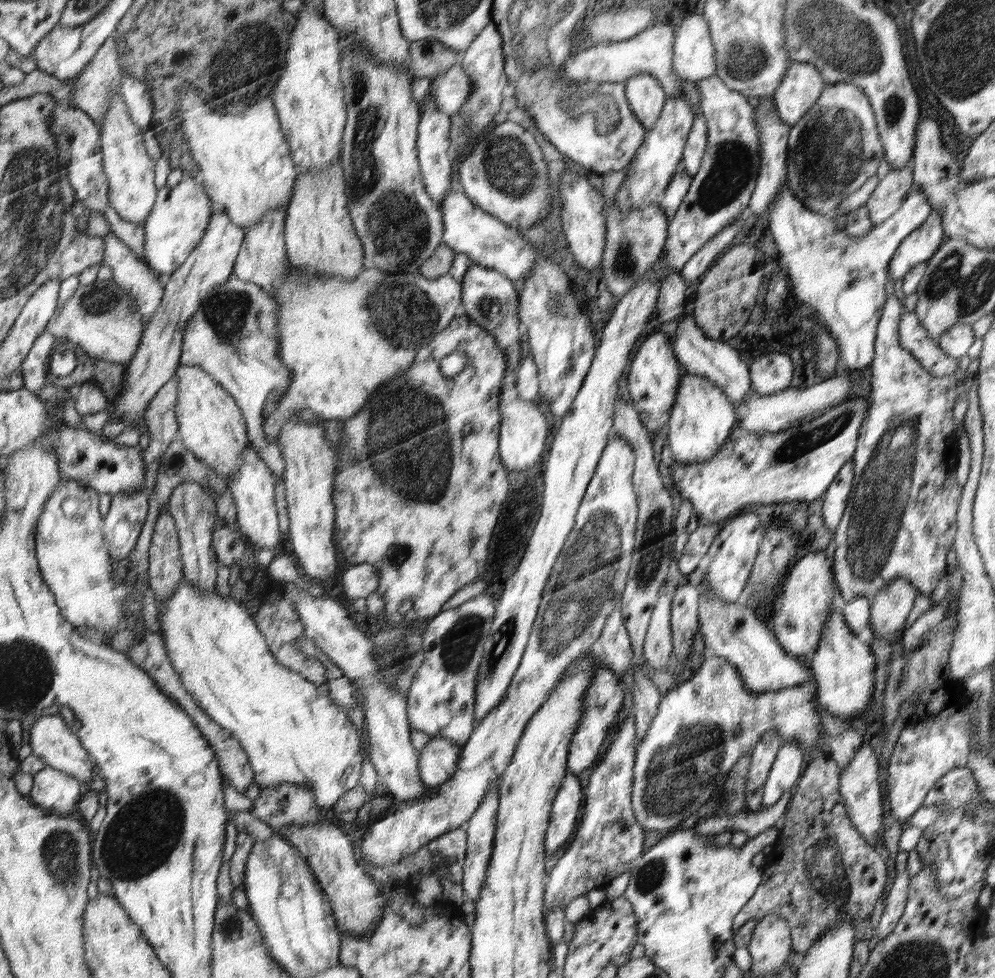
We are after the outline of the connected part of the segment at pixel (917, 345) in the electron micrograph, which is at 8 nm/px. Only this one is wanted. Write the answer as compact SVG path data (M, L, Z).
M903 310L902 318L898 322L898 338L900 347L908 350L916 362L922 365L933 377L940 378L957 374L960 370L959 361L948 357L941 350L939 344L929 336L924 326L914 312Z

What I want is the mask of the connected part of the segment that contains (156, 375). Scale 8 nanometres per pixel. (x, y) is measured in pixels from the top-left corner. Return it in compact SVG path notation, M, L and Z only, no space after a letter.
M214 205L214 209L211 211L211 222L207 226L203 240L189 254L188 260L166 278L167 285L161 308L154 314L152 322L145 327L138 351L126 366L125 382L123 380L121 392L117 394L113 402L109 403L100 386L92 384L90 380L86 381L82 384L80 394L75 402L75 408L79 415L83 417L98 414L101 410L108 408L111 410L108 412L108 421L129 422L133 428L139 430L140 434L143 432L143 427L148 428L145 410L149 408L150 401L156 396L158 390L175 375L174 372L177 372L186 323L198 311L206 295L210 294L210 290L214 290L214 287L226 283L230 279L233 274L233 266L237 262L237 254L240 252L244 240L245 231L241 229L241 226L236 226L233 223L223 207Z

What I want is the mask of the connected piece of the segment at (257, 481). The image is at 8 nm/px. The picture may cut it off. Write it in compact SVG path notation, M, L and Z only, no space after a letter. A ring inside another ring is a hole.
M249 443L241 456L241 468L235 472L228 489L236 503L237 526L240 532L244 533L253 544L259 544L262 548L273 551L280 540L278 516L276 516L276 506L274 506L273 472L270 472L270 466L264 464L258 455Z

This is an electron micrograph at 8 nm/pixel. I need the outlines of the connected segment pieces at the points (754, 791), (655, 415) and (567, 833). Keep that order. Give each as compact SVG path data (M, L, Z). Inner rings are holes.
M775 730L763 734L751 750L752 760L748 768L748 782L746 782L746 807L749 811L762 811L762 796L765 782L783 740Z
M662 331L647 336L636 353L634 362L630 364L627 382L629 393L633 407L638 411L642 425L650 436L661 431L671 418L671 410L674 409L681 384L681 371L673 342Z
M568 773L562 780L552 803L552 816L544 842L547 853L554 854L554 850L560 848L574 834L578 810L582 806L580 802L582 802L582 784L576 774Z

